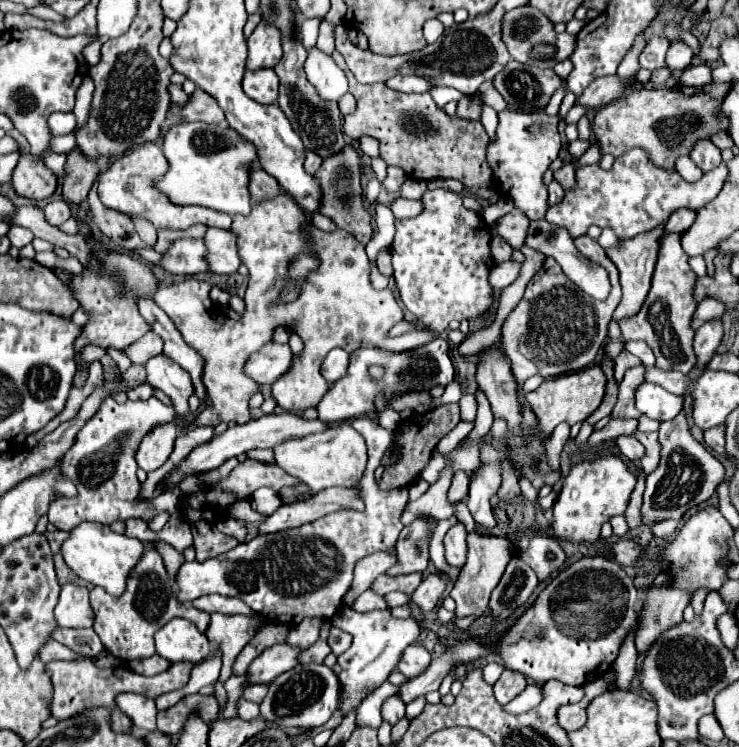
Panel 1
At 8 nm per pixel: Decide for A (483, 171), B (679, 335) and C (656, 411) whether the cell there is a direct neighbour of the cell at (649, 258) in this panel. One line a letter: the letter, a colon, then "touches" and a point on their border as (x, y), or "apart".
A: apart
B: touches (650, 283)
C: apart

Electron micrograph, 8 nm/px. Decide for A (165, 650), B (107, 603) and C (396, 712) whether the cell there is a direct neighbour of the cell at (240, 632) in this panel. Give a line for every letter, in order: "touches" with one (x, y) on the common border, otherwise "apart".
A: touches (208, 639)
B: touches (208, 623)
C: apart

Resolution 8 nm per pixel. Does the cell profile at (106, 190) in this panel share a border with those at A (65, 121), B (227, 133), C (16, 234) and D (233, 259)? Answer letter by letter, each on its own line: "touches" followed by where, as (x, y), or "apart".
A: apart
B: touches (173, 202)
C: apart
D: touches (218, 228)

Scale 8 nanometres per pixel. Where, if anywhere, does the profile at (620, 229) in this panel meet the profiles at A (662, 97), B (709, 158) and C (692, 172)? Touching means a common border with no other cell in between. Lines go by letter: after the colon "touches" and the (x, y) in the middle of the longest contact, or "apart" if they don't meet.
A: touches (649, 157)
B: touches (711, 168)
C: touches (684, 178)

